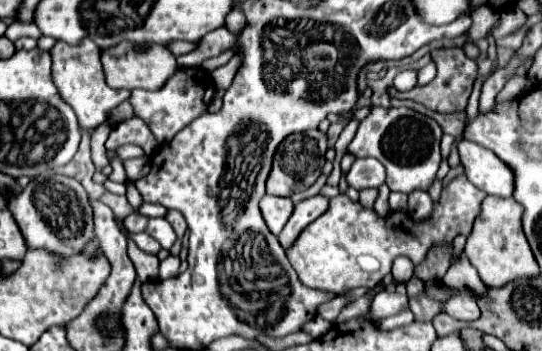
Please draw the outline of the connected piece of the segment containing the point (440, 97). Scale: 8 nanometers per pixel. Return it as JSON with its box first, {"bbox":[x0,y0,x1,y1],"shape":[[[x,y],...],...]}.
{"bbox":[390,47,478,113],"shape":[[[456,47],[456,49],[444,49],[440,53],[434,55],[436,63],[438,63],[438,75],[434,81],[430,81],[428,85],[418,85],[406,93],[400,93],[396,89],[390,89],[390,95],[396,99],[414,99],[422,105],[426,105],[428,109],[434,109],[438,113],[456,113],[456,111],[464,111],[468,97],[472,93],[472,85],[474,79],[478,77],[478,63],[474,59],[468,59],[464,53],[464,47]]]}

